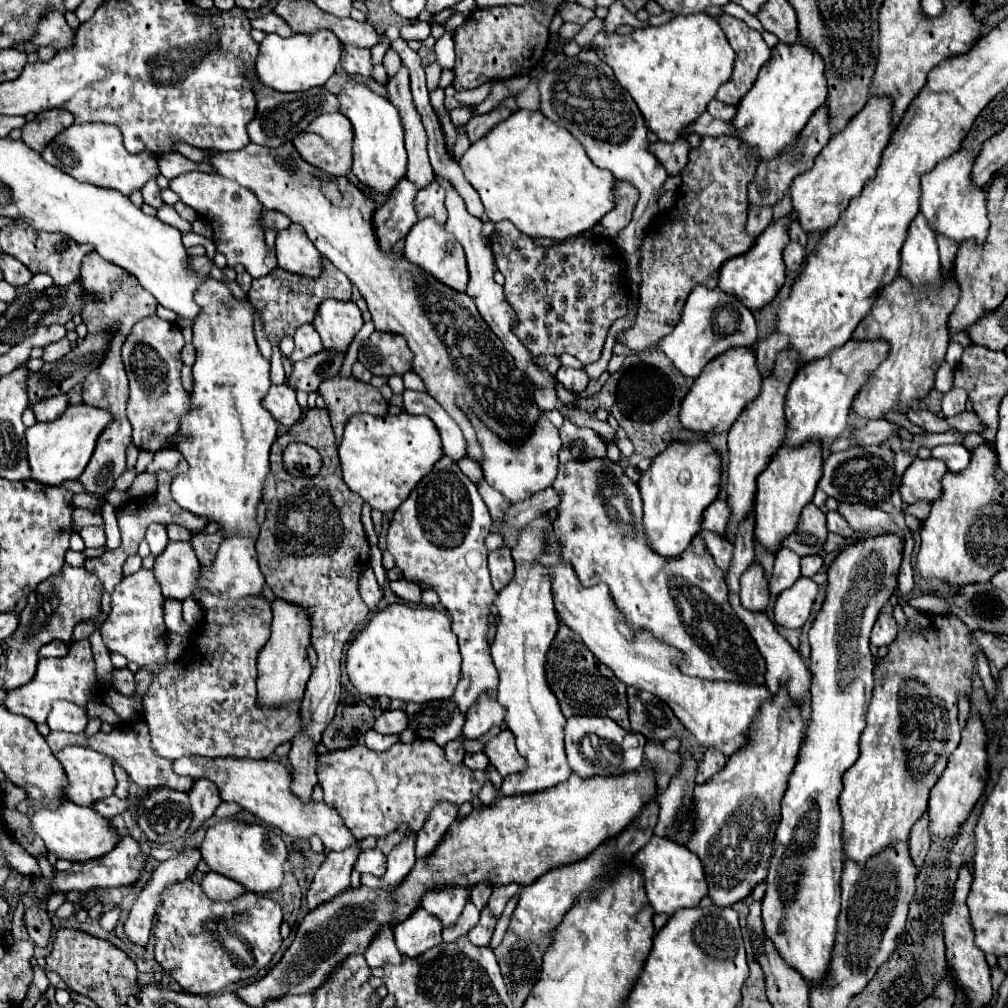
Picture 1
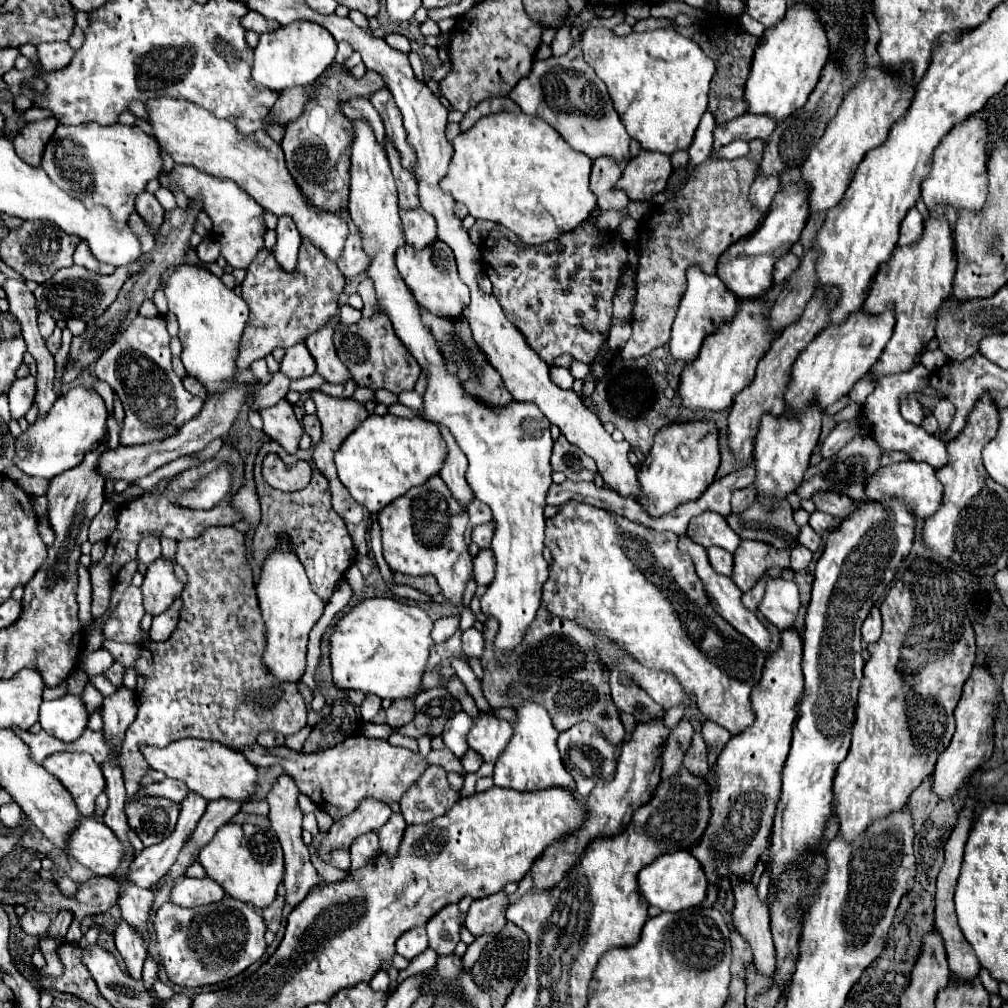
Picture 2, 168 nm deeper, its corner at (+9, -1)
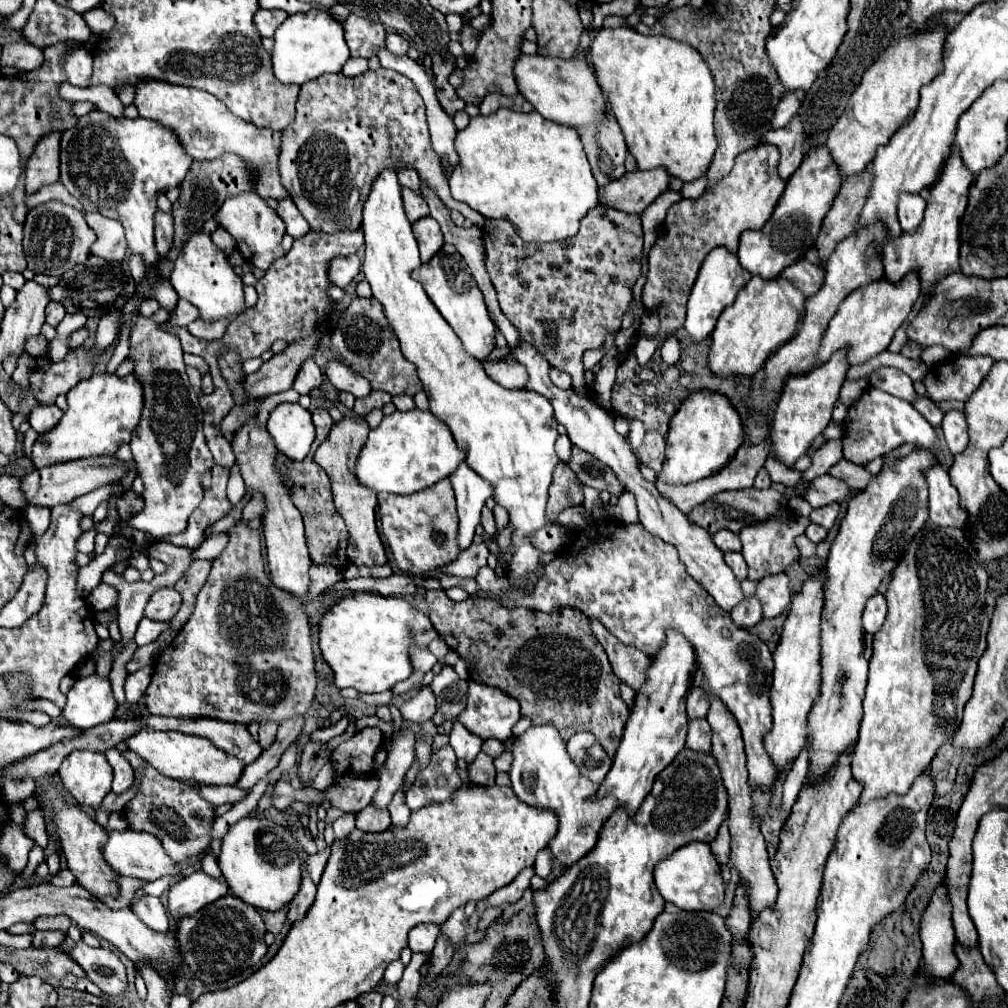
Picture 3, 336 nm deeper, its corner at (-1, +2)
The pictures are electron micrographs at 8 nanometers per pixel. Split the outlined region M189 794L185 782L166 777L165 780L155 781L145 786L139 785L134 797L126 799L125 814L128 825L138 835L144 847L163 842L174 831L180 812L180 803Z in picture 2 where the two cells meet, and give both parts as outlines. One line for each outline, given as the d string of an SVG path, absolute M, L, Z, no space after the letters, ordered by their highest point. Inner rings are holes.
M166 777L162 781L155 781L145 786L139 785L139 789L134 794L134 797L126 799L126 802L131 804L131 802L137 802L141 798L162 797L181 803L182 800L185 800L187 794L189 794L189 788L185 782Z
M162 797L141 798L125 805L128 825L144 847L163 842L174 831L180 803Z

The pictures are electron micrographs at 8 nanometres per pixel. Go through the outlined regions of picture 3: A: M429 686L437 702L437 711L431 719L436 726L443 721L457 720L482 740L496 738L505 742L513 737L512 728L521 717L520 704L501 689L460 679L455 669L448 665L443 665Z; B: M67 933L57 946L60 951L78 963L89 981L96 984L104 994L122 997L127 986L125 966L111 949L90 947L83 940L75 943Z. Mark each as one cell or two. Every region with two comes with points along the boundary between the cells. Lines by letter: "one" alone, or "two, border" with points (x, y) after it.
A: two, border (468, 681), (466, 683), (465, 706), (457, 715), (457, 719)
B: one

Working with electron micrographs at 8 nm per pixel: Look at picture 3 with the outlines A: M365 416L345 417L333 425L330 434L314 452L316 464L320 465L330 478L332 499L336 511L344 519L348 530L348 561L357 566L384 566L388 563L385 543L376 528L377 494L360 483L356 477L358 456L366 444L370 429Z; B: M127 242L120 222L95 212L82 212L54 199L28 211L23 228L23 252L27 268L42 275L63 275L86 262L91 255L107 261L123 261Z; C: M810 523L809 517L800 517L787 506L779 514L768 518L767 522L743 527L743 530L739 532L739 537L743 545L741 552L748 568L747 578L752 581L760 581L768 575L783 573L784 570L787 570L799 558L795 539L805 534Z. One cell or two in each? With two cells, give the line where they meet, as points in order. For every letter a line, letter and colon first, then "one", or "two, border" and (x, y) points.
A: one
B: two, border (83, 212), (85, 222), (96, 235), (95, 241), (90, 246), (90, 253)
C: one

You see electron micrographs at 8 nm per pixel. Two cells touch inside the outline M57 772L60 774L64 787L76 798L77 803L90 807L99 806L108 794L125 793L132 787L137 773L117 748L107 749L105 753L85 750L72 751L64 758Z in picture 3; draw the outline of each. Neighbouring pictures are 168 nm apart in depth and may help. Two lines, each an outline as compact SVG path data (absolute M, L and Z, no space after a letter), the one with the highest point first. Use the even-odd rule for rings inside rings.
M117 748L107 749L104 756L113 770L111 792L113 794L125 793L132 787L137 771L133 770L124 754Z
M72 751L64 758L57 772L78 804L96 807L112 793L113 770L104 753Z

